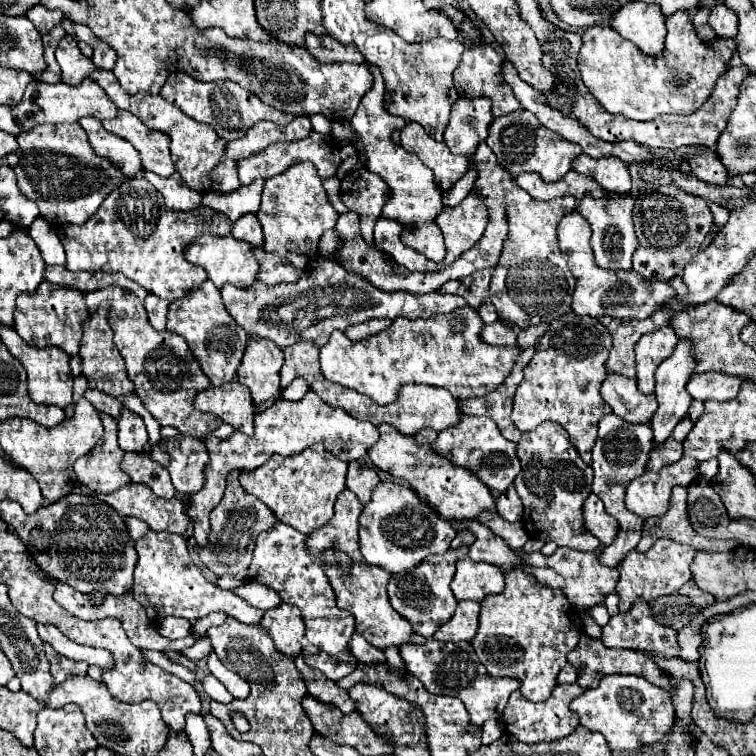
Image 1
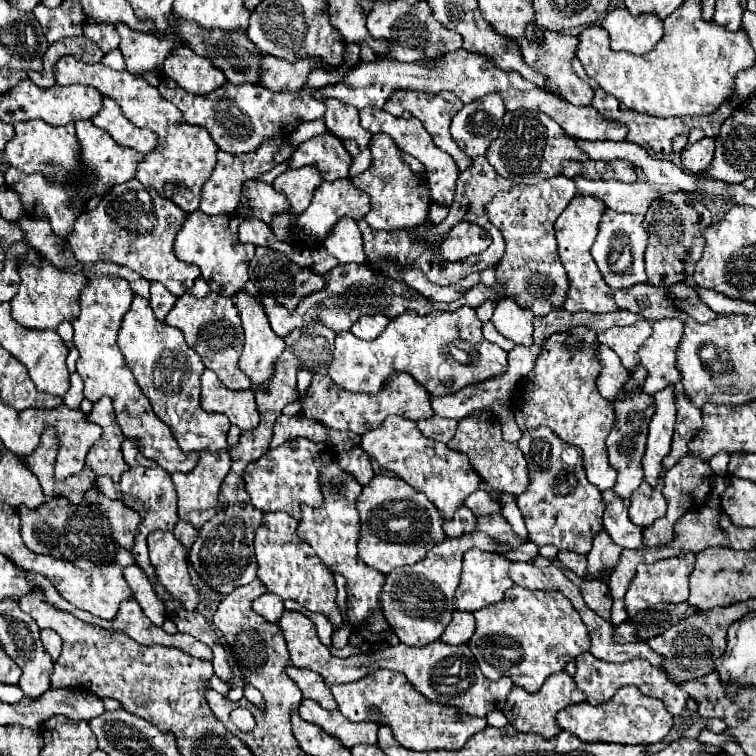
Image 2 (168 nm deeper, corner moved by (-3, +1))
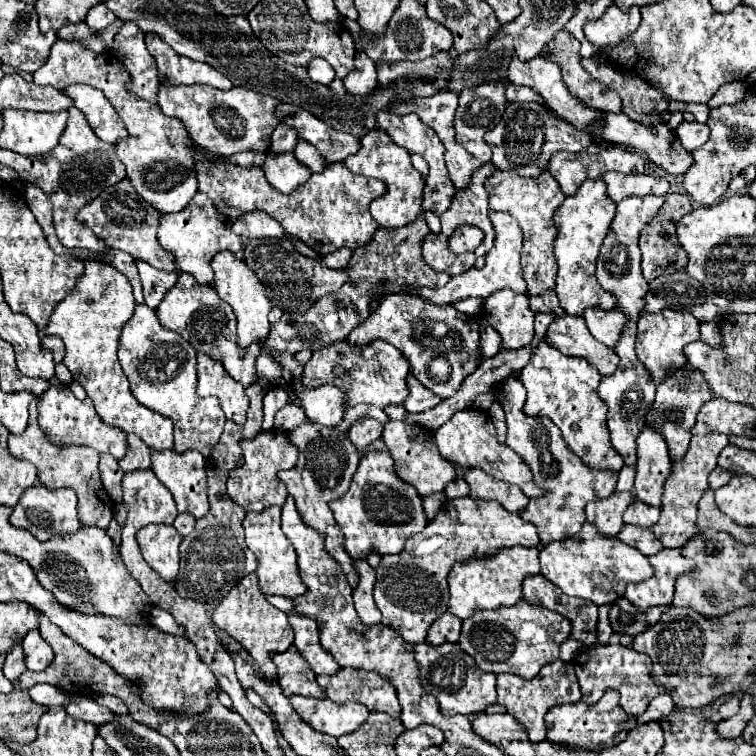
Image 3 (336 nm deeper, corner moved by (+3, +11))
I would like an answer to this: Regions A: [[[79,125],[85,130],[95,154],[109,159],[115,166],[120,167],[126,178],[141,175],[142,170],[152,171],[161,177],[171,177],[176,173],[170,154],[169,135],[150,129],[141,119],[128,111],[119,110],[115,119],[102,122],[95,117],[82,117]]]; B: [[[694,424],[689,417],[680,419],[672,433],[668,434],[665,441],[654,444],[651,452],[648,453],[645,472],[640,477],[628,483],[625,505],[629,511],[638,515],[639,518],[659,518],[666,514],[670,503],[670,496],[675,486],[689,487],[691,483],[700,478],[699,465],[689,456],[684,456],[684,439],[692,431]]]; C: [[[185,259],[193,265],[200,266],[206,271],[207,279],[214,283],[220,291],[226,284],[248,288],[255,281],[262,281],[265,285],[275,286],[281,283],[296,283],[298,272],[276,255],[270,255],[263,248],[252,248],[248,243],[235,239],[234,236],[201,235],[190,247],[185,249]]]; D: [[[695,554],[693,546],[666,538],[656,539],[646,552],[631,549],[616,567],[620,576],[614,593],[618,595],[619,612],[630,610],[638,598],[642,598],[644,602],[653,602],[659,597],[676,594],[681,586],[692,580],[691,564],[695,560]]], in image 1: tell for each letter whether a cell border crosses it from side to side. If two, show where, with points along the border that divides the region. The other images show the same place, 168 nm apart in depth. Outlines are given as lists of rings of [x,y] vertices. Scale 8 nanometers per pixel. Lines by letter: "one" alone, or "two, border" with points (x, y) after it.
A: two, border (102, 122), (102, 125), (107, 130), (125, 138), (132, 145), (139, 154), (144, 169)
B: two, border (683, 456), (668, 465), (662, 466), (658, 470), (647, 470), (645, 472)
C: two, border (253, 248), (252, 252), (259, 267), (258, 280)
D: one

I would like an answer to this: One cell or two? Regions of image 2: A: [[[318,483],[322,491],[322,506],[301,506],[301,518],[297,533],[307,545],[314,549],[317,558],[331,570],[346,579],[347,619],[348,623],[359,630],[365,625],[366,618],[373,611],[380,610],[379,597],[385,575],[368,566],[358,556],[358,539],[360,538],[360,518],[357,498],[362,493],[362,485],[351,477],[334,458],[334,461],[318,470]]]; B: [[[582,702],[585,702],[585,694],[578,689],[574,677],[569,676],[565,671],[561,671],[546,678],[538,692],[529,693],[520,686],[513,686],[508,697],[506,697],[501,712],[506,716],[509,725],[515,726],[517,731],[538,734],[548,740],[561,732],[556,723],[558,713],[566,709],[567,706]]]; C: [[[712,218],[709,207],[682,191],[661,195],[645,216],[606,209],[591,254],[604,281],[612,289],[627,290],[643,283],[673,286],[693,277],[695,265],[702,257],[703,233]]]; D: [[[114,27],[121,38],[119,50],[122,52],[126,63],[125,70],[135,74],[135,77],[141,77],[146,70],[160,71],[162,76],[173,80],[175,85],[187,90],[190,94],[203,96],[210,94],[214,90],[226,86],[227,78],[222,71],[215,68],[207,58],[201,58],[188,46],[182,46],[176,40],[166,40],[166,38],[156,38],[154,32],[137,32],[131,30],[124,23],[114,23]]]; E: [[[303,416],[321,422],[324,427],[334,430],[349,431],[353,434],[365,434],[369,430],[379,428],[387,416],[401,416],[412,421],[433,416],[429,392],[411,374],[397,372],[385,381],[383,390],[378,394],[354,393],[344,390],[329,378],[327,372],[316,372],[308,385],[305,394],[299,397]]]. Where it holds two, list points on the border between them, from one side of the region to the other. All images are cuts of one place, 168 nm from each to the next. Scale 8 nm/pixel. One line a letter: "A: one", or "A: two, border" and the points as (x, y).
A: one
B: one
C: two, border (644, 216), (642, 225), (647, 234), (644, 251), (644, 270), (648, 282)
D: two, border (178, 43), (165, 58), (160, 71)
E: one

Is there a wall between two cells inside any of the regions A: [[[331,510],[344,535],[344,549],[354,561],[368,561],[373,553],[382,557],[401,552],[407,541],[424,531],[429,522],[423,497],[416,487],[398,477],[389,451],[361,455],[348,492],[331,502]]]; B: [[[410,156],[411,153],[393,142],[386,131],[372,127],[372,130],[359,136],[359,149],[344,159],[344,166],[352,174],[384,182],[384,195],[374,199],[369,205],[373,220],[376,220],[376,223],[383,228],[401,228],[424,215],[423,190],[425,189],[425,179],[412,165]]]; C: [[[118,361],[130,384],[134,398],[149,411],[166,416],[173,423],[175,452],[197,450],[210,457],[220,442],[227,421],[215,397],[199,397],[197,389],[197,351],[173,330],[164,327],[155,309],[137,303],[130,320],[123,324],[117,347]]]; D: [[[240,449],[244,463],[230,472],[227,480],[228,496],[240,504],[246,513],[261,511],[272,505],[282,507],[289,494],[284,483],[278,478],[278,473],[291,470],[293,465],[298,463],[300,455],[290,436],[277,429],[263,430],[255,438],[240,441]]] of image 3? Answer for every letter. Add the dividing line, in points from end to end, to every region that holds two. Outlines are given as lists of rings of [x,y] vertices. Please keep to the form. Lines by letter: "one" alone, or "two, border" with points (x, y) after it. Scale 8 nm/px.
A: one
B: one
C: one
D: one

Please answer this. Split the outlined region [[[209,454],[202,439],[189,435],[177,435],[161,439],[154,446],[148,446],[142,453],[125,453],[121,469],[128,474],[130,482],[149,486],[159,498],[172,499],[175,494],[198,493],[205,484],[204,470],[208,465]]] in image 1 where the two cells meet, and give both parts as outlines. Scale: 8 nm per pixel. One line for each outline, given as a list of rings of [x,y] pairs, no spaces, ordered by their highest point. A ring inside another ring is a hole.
[[[180,434],[161,439],[154,446],[148,446],[147,450],[154,462],[168,471],[178,494],[192,495],[202,491],[205,484],[204,470],[209,459],[204,440]]]
[[[147,449],[142,453],[125,453],[121,460],[121,469],[128,474],[130,482],[149,486],[159,498],[172,499],[178,494],[168,471],[154,462]]]

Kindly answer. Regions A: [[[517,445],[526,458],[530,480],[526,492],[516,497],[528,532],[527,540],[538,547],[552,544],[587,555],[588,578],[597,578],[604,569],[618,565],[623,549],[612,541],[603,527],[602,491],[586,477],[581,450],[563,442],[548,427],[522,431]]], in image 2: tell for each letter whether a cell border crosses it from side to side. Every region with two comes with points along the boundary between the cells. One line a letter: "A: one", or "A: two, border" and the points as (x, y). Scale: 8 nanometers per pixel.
A: two, border (602, 526), (593, 536), (592, 544), (587, 554)

